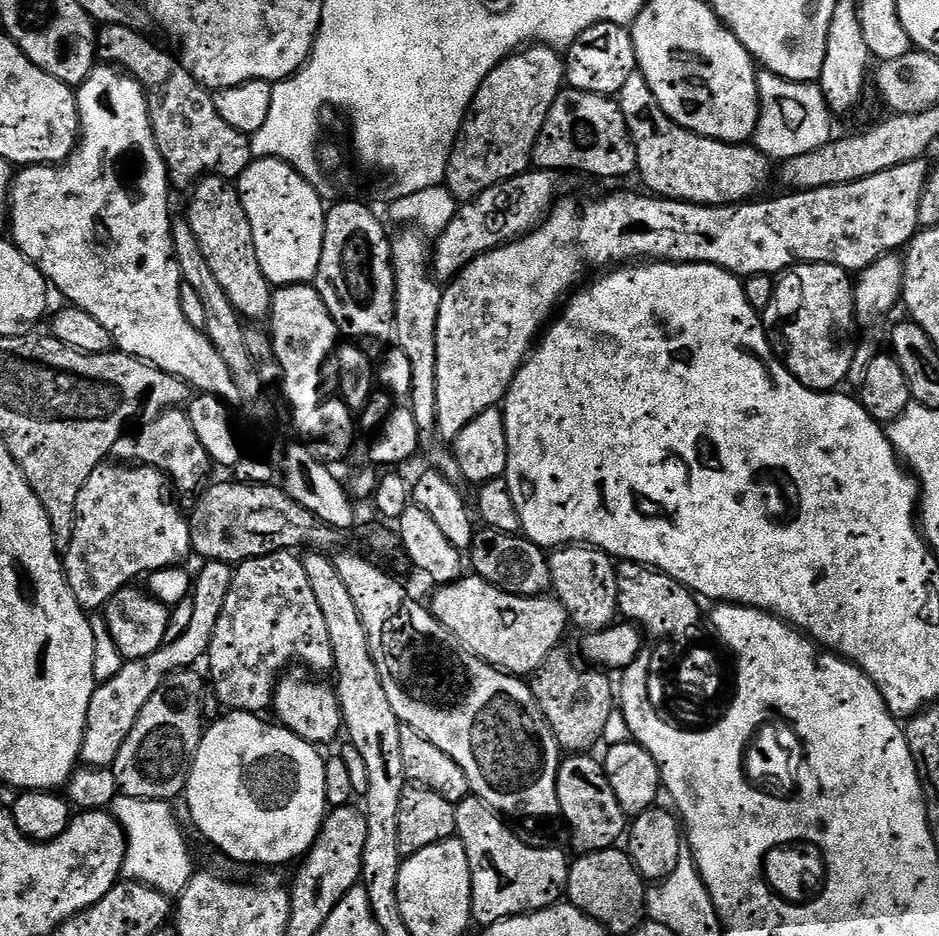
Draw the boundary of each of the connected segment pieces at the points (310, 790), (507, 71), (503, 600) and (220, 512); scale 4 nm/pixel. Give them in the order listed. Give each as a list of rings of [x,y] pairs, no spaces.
[[[229,711],[224,715],[228,716],[205,727],[188,775],[188,812],[197,830],[216,847],[217,853],[244,866],[299,861],[311,850],[330,808],[326,798],[326,760],[320,757],[321,749],[298,738],[289,728],[276,722],[267,724],[251,712]]]
[[[542,43],[511,53],[506,59],[501,60],[500,65],[494,70],[490,70],[490,74],[477,90],[472,105],[468,107],[468,115],[465,116],[464,125],[460,128],[458,138],[454,142],[448,169],[444,175],[444,184],[457,202],[478,198],[482,190],[490,190],[490,186],[506,178],[514,178],[518,174],[529,171],[532,164],[532,151],[538,134],[546,122],[546,114],[550,114],[550,106],[554,106],[565,84],[565,57],[557,49]]]
[[[475,574],[465,575],[452,584],[439,585],[435,591],[432,604],[430,603],[432,617],[442,626],[446,626],[446,630],[450,630],[450,634],[458,638],[460,645],[470,650],[470,654],[513,676],[531,677],[532,672],[538,670],[538,666],[542,666],[545,658],[561,647],[560,639],[563,638],[564,631],[570,628],[568,612],[560,605],[559,600],[547,595],[515,596],[503,592],[501,588],[495,588],[490,582]]]
[[[229,482],[207,488],[199,493],[200,501],[188,516],[190,542],[195,555],[204,556],[200,558],[205,561],[217,560],[235,566],[245,560],[301,547],[298,528],[280,521],[294,512],[283,487],[275,483],[251,485]]]

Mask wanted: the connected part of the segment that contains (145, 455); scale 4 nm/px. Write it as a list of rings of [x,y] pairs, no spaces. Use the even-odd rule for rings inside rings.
[[[184,410],[164,412],[157,420],[151,420],[149,424],[143,425],[139,430],[124,435],[112,447],[112,456],[120,462],[131,462],[136,466],[156,468],[164,473],[171,483],[173,480],[178,487],[185,488],[188,492],[194,491],[193,493],[205,483],[203,480],[207,478],[208,468],[210,469],[206,446],[202,446],[202,442],[198,442],[198,434],[194,434],[194,426],[190,426],[190,418],[187,411]]]

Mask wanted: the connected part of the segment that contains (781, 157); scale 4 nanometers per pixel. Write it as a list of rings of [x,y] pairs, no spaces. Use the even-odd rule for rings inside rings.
[[[767,70],[761,71],[758,79],[760,81],[760,117],[756,127],[754,147],[763,156],[769,157],[776,162],[783,162],[790,158],[798,158],[798,154],[806,154],[810,150],[818,150],[818,146],[827,144],[829,140],[833,139],[833,117],[829,113],[824,95],[821,94],[819,87],[815,83],[799,84],[793,80],[776,76]]]

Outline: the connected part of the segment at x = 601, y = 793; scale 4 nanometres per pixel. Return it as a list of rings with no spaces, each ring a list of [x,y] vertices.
[[[572,754],[561,759],[556,779],[560,816],[568,823],[572,831],[572,844],[580,854],[619,845],[625,839],[630,823],[622,806],[618,806],[618,798],[614,798],[614,790],[610,790],[603,763],[594,757],[592,754]]]

